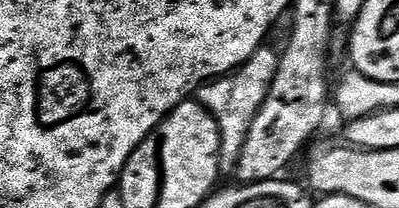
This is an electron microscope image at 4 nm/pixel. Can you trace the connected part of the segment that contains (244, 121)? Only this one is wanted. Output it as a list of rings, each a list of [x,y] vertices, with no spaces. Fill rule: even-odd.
[[[271,45],[261,46],[245,66],[240,66],[231,74],[207,82],[196,91],[195,101],[202,103],[214,116],[220,128],[220,168],[224,172],[235,171],[242,150],[248,139],[250,124],[254,124],[254,116],[268,99],[270,84],[274,84],[274,76],[280,67],[280,54],[271,50]]]

